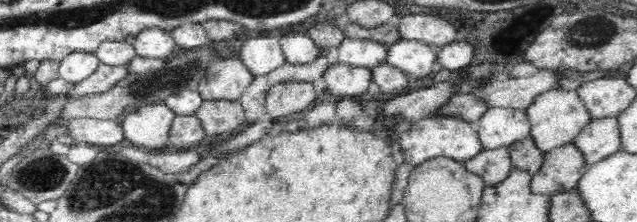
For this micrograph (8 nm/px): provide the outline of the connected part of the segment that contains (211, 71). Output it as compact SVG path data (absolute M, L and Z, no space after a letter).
M236 56L213 62L200 81L198 92L204 100L238 101L256 76Z

